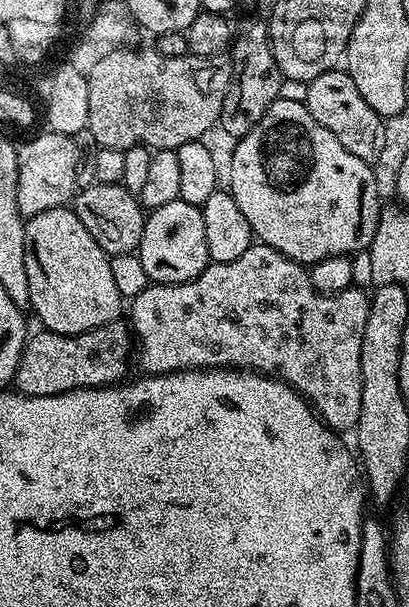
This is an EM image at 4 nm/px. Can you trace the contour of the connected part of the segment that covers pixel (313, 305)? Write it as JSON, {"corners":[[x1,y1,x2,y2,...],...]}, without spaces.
{"corners":[[254,244,239,256,239,260,230,262,214,262,205,267,203,273,190,282,176,282,173,286,164,284,150,284,146,290,139,292,128,303,128,325,131,327,132,337,135,339,135,358,142,366,146,375,170,374,176,370,219,370,222,368,236,368,252,370,258,374,267,374,279,382,287,383,292,390,296,390,310,406,313,407,318,418,334,432,341,430,352,431,359,420,359,408,363,400,363,376,361,375,361,349,363,348,363,328,367,328,367,312,369,311,368,293,350,288,340,290,337,294,320,294,311,284,308,269,302,263,283,256,275,248,264,244]]}

